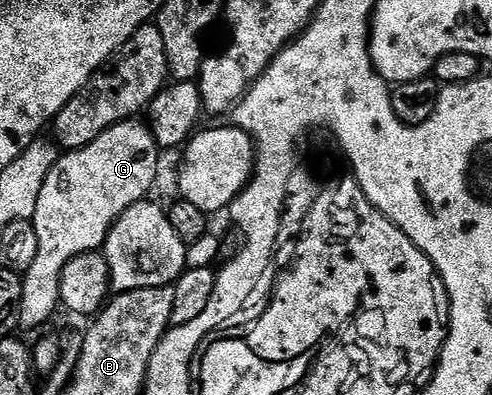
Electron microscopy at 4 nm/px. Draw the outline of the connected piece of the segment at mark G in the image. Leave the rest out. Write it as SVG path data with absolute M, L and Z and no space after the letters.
M141 119L120 121L103 131L103 135L87 143L87 147L70 149L58 156L55 167L51 167L43 183L43 191L39 191L39 203L35 207L32 219L35 235L39 235L39 252L35 255L35 263L31 263L31 267L23 273L23 295L19 314L22 330L37 329L56 315L61 305L59 279L63 275L63 267L67 267L67 263L71 263L75 255L100 250L117 217L123 215L127 207L131 207L137 201L146 200L152 194L149 192L157 181L157 156L157 141L148 124Z

